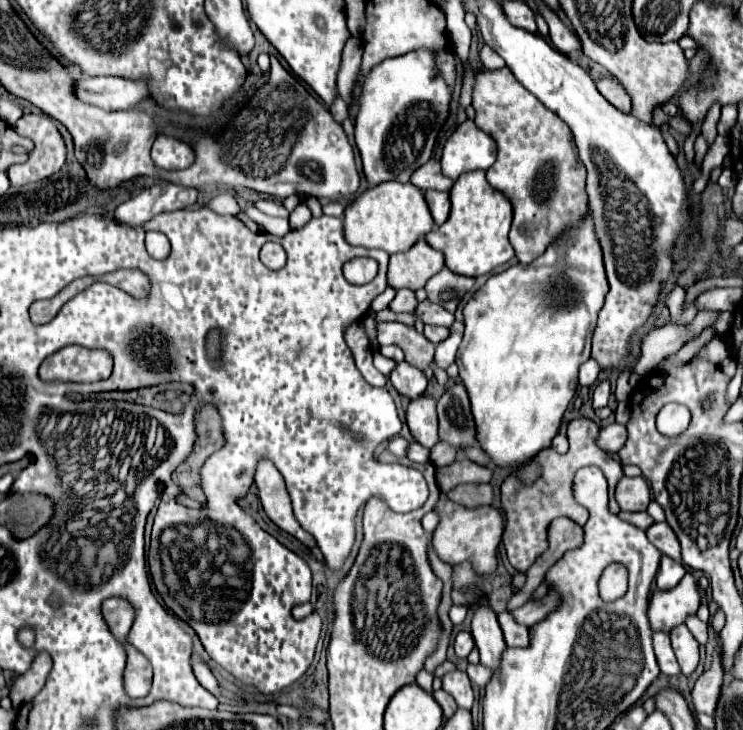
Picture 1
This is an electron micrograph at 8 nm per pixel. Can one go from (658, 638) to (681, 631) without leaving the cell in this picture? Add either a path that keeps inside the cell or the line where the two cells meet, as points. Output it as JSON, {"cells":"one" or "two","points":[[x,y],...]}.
{"cells":"two","points":[[670,634],[671,645],[673,651],[675,652],[677,661],[679,662],[682,674]]}

